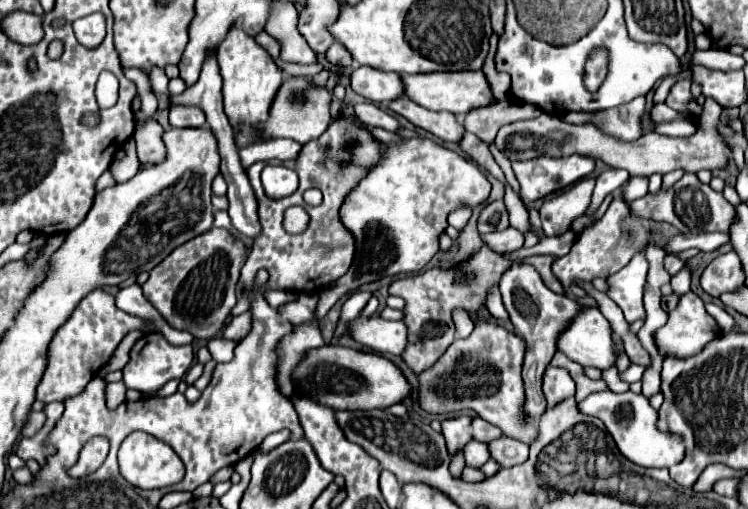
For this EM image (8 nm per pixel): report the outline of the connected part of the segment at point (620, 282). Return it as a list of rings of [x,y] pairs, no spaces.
[[[636,255],[624,269],[608,277],[610,283],[608,297],[624,311],[628,323],[636,319],[644,319],[646,315],[642,305],[646,271],[648,271],[648,261],[644,259],[644,255]]]

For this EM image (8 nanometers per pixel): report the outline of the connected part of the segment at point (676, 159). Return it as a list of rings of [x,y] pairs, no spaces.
[[[706,99],[704,103],[704,113],[698,117],[698,131],[692,137],[686,139],[676,139],[676,137],[664,137],[654,131],[646,131],[646,137],[640,137],[638,141],[626,143],[618,141],[616,137],[604,133],[592,123],[584,125],[572,125],[566,121],[560,121],[554,115],[542,113],[540,117],[532,121],[518,121],[518,123],[508,123],[504,125],[498,135],[496,135],[496,147],[502,151],[510,161],[528,161],[532,157],[570,157],[570,155],[582,155],[582,157],[592,157],[600,159],[606,165],[614,169],[626,169],[630,175],[642,175],[650,177],[652,173],[668,173],[672,169],[684,169],[688,173],[696,173],[700,169],[724,169],[728,161],[728,147],[726,139],[718,135],[716,125],[720,121],[722,107]]]

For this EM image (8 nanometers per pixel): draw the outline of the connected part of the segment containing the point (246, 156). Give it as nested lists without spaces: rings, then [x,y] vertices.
[[[264,139],[264,141],[256,141],[252,145],[246,145],[238,151],[240,155],[240,163],[244,169],[248,169],[252,163],[256,161],[288,161],[294,159],[300,151],[300,143],[292,141],[292,139]]]

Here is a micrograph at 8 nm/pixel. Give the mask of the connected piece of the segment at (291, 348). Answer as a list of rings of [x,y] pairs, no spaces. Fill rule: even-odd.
[[[312,323],[294,327],[292,335],[282,341],[280,363],[278,363],[278,385],[284,395],[288,397],[294,395],[296,387],[292,381],[292,373],[304,361],[306,353],[318,347],[324,347],[324,341],[322,341],[318,325],[312,325]]]

